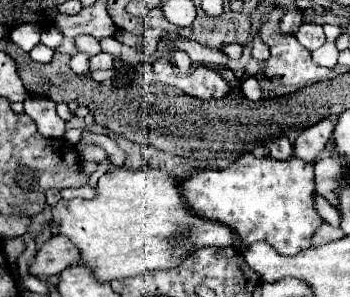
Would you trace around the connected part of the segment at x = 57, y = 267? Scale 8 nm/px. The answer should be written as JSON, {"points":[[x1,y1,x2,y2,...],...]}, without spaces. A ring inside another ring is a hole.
{"points":[[56,235,56,237,50,237,42,245,42,249,36,253,30,265,30,271,34,277,46,279,46,277,62,273,66,267,74,263,80,263,78,249,74,249,72,241,66,241,66,237]]}

